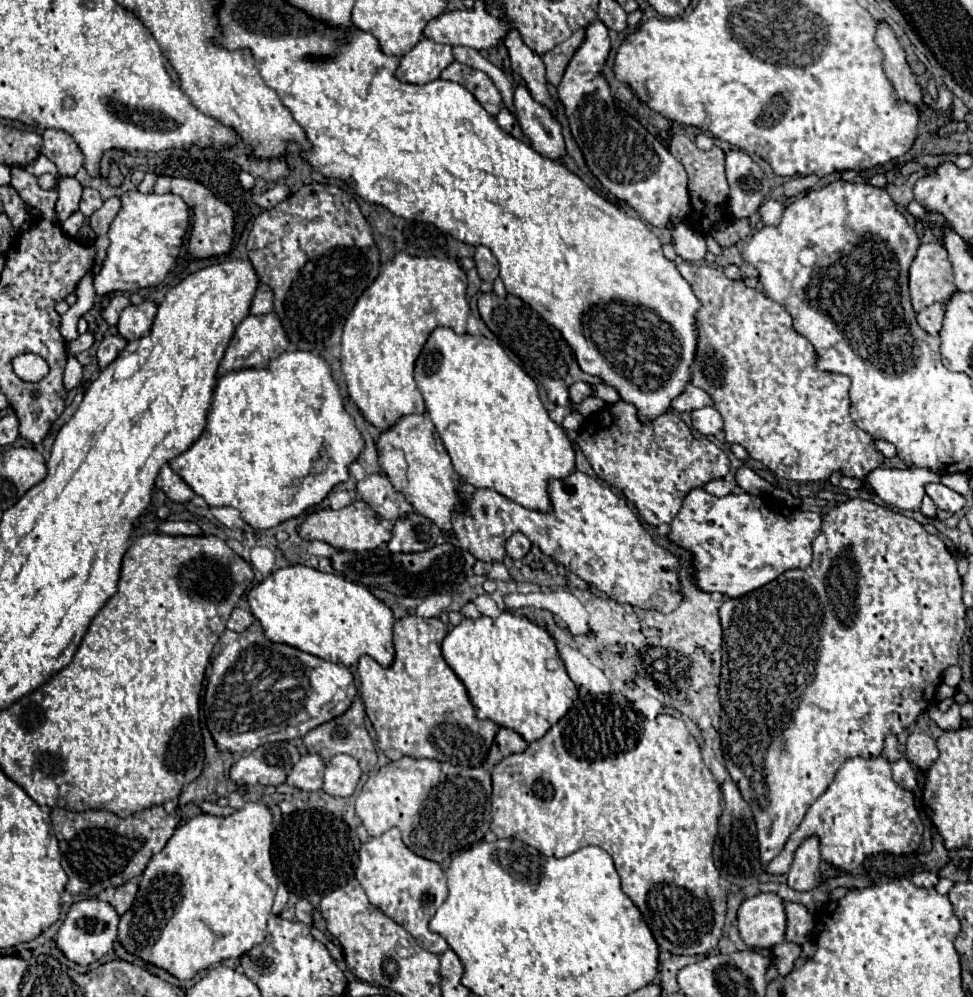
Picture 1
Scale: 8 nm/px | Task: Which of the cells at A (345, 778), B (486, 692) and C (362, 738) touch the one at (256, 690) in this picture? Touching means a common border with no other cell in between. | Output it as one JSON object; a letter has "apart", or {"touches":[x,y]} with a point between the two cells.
{"A":"apart","B":"apart","C":{"touches":[332,718]}}

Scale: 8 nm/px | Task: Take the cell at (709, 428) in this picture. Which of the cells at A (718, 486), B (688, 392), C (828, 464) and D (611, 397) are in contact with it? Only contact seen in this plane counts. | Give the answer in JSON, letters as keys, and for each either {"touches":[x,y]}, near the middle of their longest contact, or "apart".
{"A":"apart","B":{"touches":[701,407]},"C":{"touches":[720,415]},"D":"apart"}

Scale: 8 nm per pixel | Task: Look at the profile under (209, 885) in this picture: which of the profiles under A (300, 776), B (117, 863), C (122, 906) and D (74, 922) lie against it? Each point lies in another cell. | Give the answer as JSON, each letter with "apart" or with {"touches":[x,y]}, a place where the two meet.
{"A":"apart","B":{"touches":[161,849]},"C":{"touches":[133,901]},"D":{"touches":[117,927]}}

